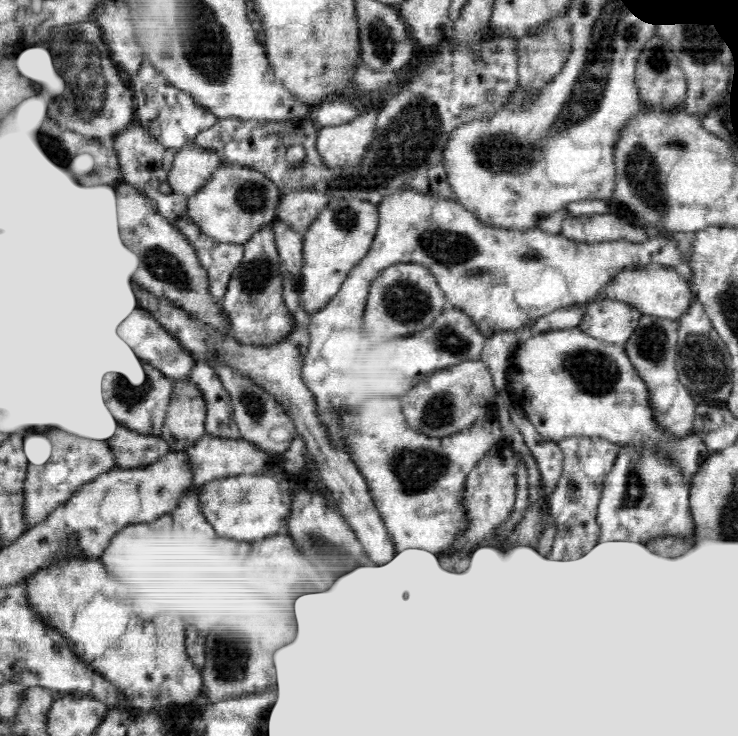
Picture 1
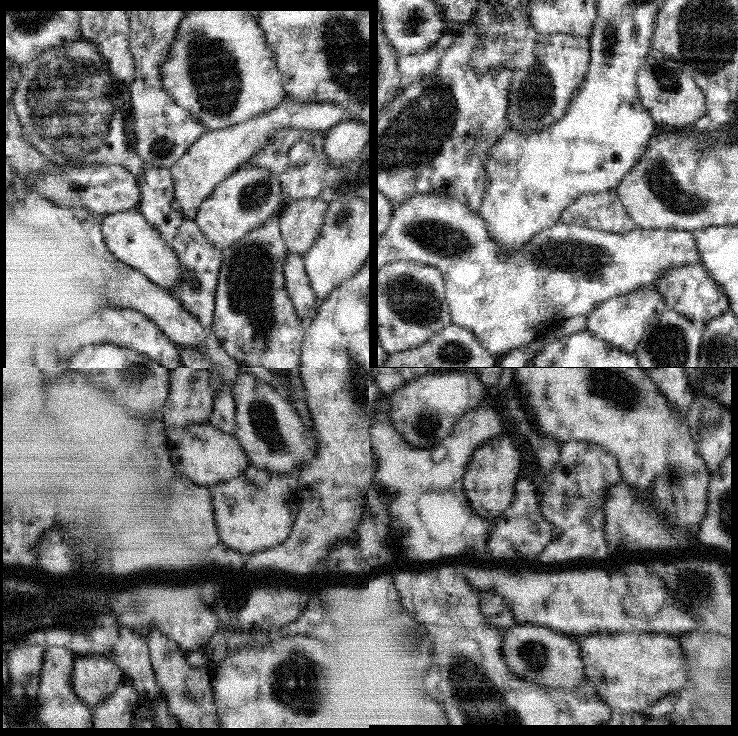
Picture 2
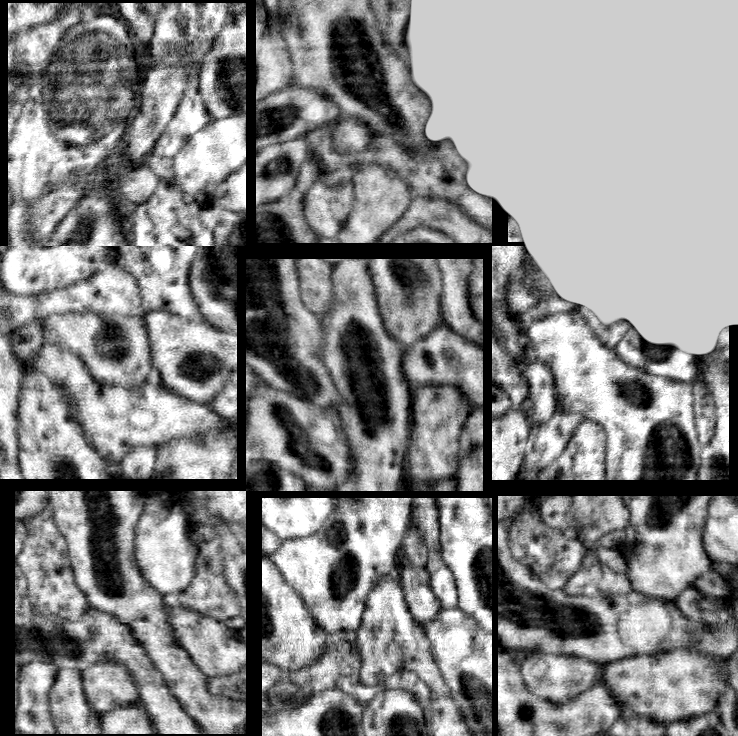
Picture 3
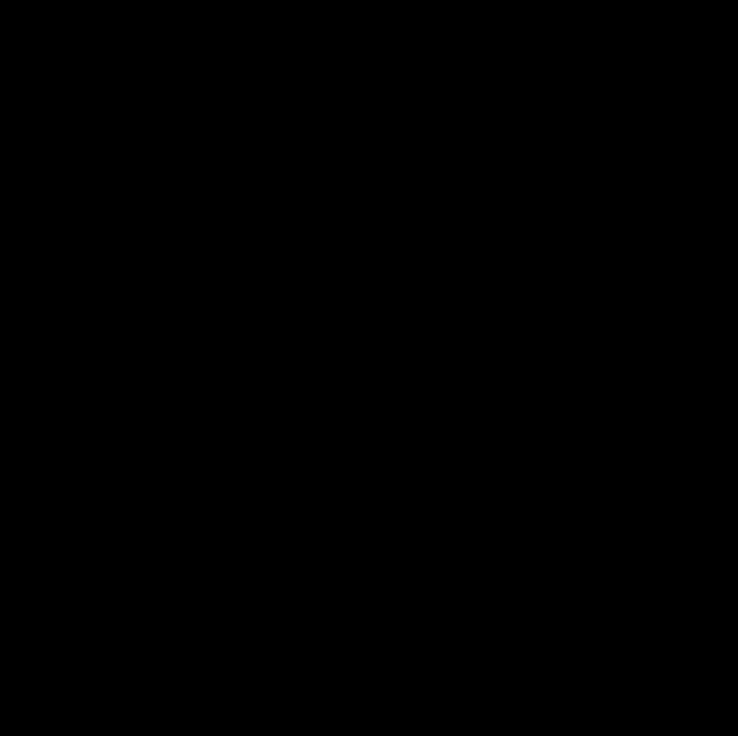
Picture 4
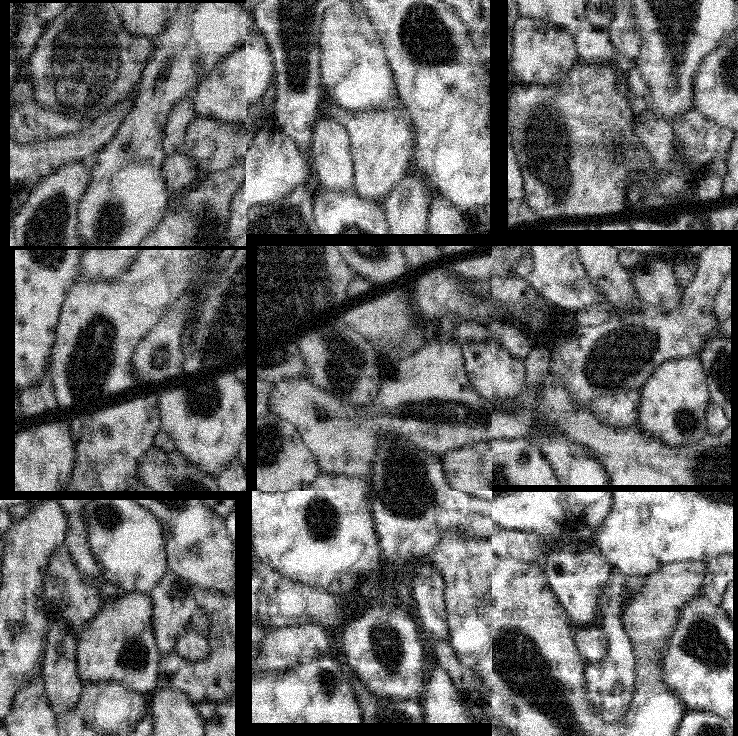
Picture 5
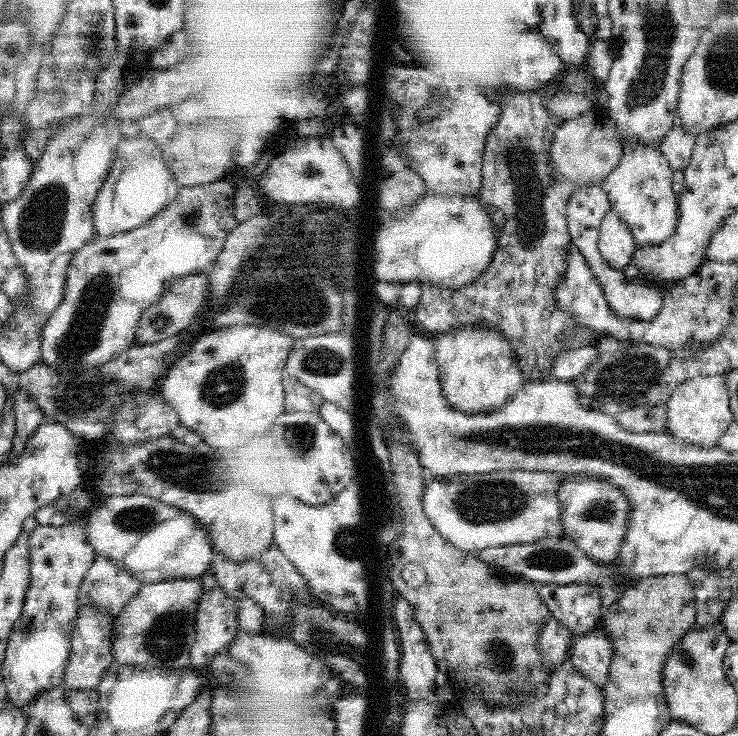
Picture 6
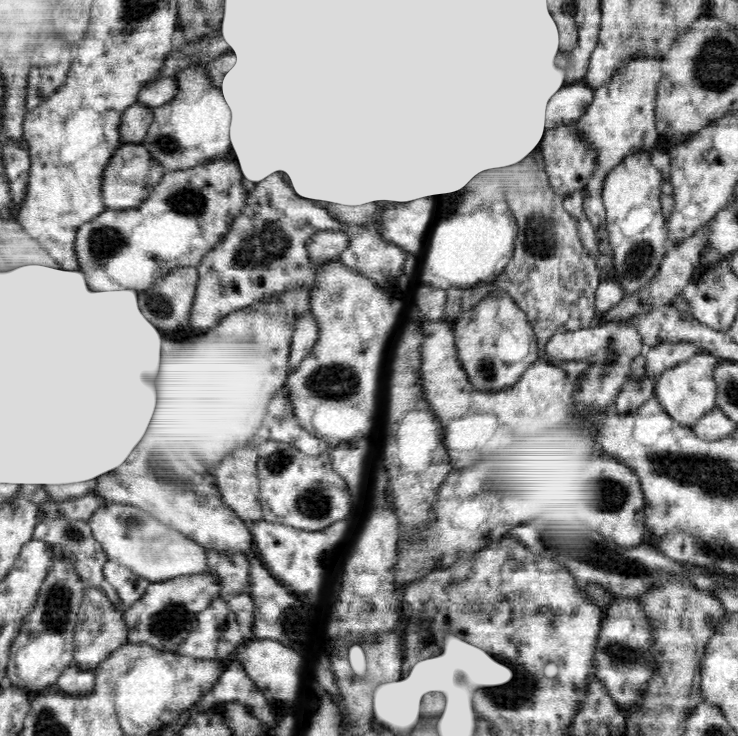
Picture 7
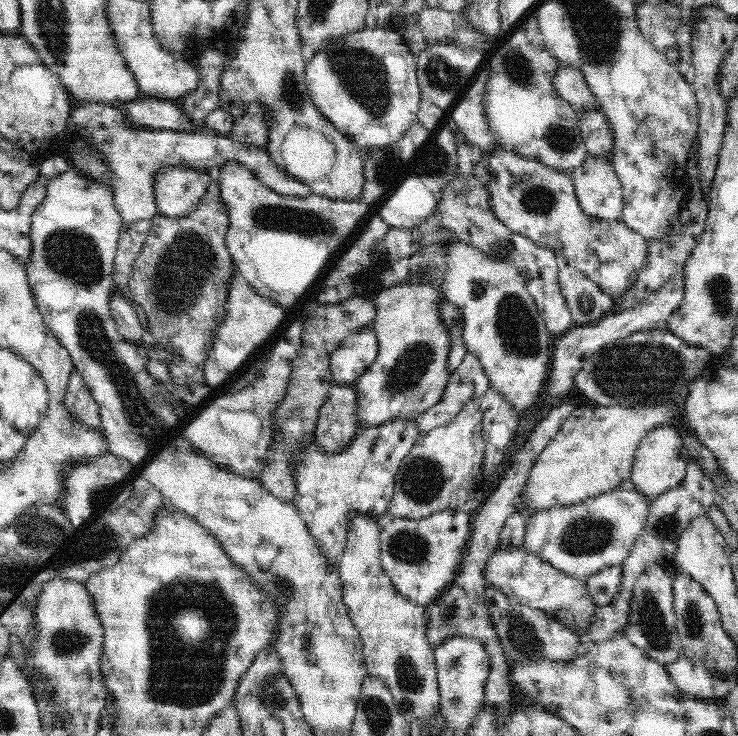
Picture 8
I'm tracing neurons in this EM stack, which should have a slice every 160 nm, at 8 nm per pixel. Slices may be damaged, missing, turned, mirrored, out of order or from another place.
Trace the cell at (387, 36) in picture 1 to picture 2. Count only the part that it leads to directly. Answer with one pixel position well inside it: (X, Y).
(411, 17)

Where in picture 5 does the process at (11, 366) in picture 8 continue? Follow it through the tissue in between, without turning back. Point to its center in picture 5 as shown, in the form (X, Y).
(674, 403)

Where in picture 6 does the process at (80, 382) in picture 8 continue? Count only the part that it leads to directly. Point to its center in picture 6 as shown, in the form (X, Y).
(652, 417)

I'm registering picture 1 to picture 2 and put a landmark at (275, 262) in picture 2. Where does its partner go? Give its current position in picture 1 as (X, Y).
(285, 252)

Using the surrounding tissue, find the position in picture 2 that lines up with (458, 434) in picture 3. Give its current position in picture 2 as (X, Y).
(455, 412)

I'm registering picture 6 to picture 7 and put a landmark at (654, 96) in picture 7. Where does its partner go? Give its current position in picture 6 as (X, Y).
(676, 93)

